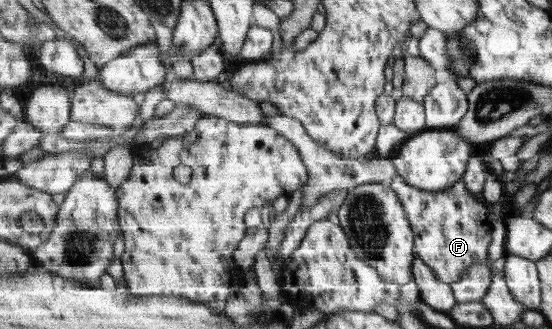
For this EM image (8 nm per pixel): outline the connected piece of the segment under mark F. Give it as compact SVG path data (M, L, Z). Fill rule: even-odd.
M397 174L390 186L399 195L399 201L402 201L403 207L407 211L407 217L410 218L411 227L413 227L416 235L415 248L419 257L434 270L441 281L452 286L473 265L482 265L483 263L485 266L489 265L489 249L496 223L489 219L489 210L485 207L486 202L483 199L482 193L471 195L467 185L465 185L464 178L459 180L453 188L446 189L445 191L423 191L423 189L417 189L417 187L409 185L404 177Z

